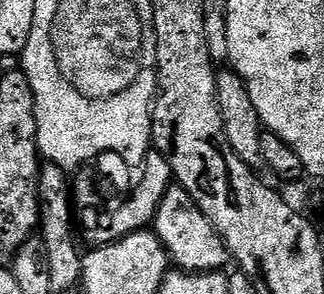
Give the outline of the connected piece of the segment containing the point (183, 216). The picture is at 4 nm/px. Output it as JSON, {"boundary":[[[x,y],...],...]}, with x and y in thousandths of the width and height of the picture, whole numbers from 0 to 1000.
{"boundary":[[[562,633],[522,636],[515,667],[503,667],[503,694],[491,694],[491,721],[472,738],[466,782],[506,830],[525,895],[543,915],[574,918],[580,932],[654,932],[691,922],[694,901],[710,901],[713,867],[688,803]]]}

